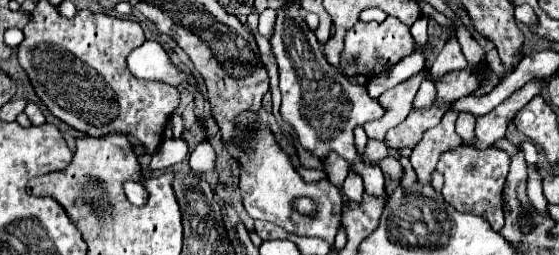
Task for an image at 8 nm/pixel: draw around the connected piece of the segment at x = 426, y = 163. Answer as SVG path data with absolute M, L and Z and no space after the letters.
M446 113L442 117L442 121L428 129L422 137L422 141L412 149L410 155L410 163L416 169L418 181L420 185L430 185L432 181L432 171L438 163L438 157L444 149L452 149L458 143L462 143L462 139L458 137L458 133L454 131L454 121L456 121L458 113Z

